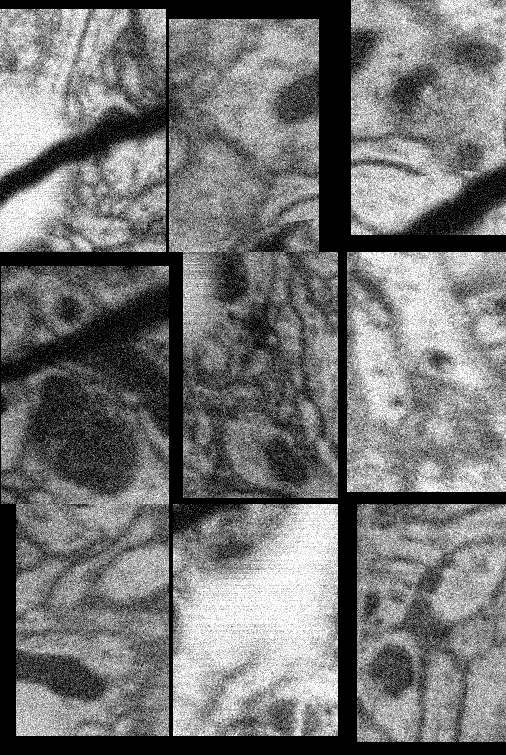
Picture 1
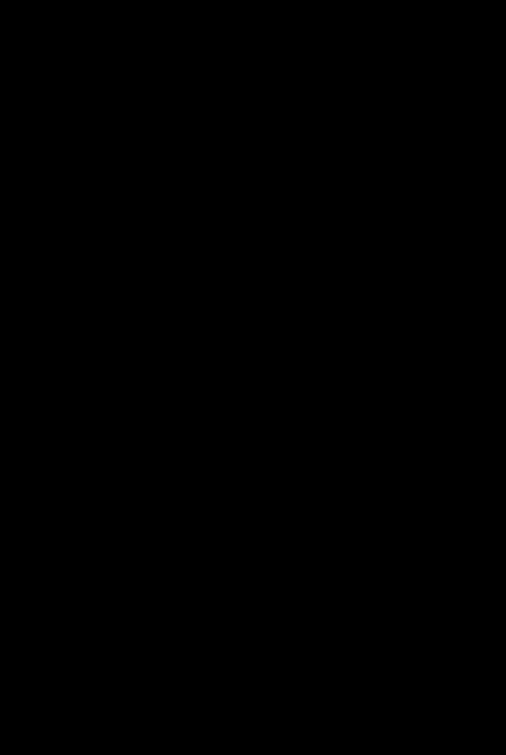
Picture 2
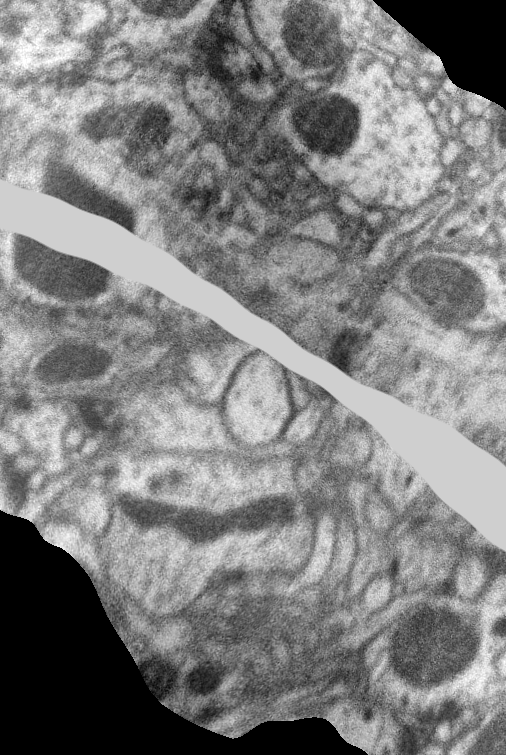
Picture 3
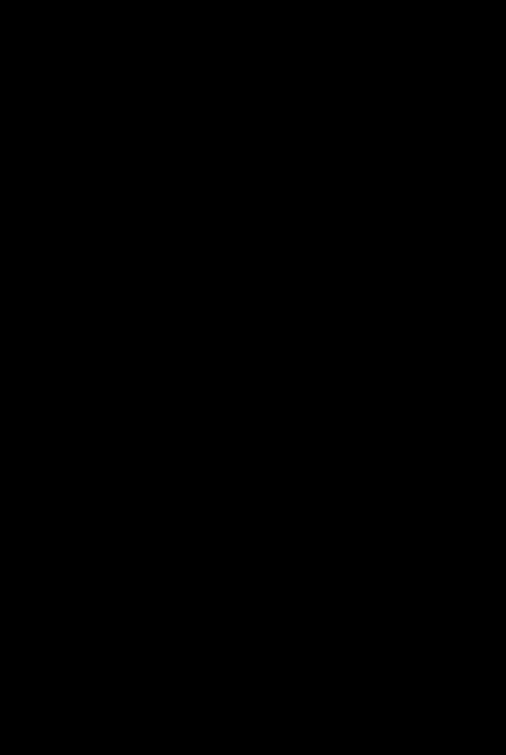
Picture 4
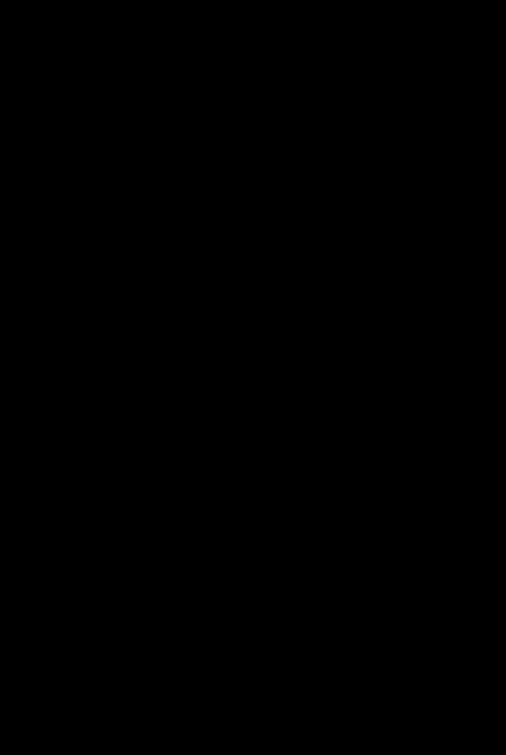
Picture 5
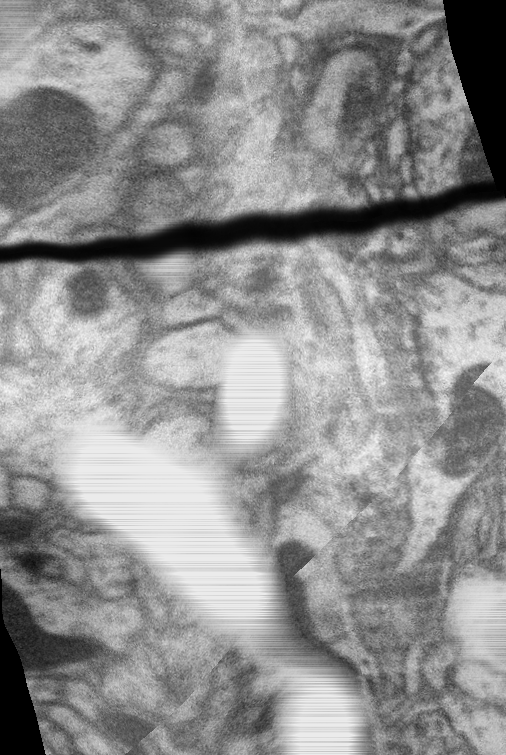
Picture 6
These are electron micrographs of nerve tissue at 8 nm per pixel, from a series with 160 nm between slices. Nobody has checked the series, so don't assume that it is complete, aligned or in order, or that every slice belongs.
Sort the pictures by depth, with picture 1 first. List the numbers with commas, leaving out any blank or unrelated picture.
1, 6, 3

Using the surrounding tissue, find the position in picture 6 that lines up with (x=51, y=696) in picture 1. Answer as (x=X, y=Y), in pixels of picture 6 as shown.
(x=78, y=622)

